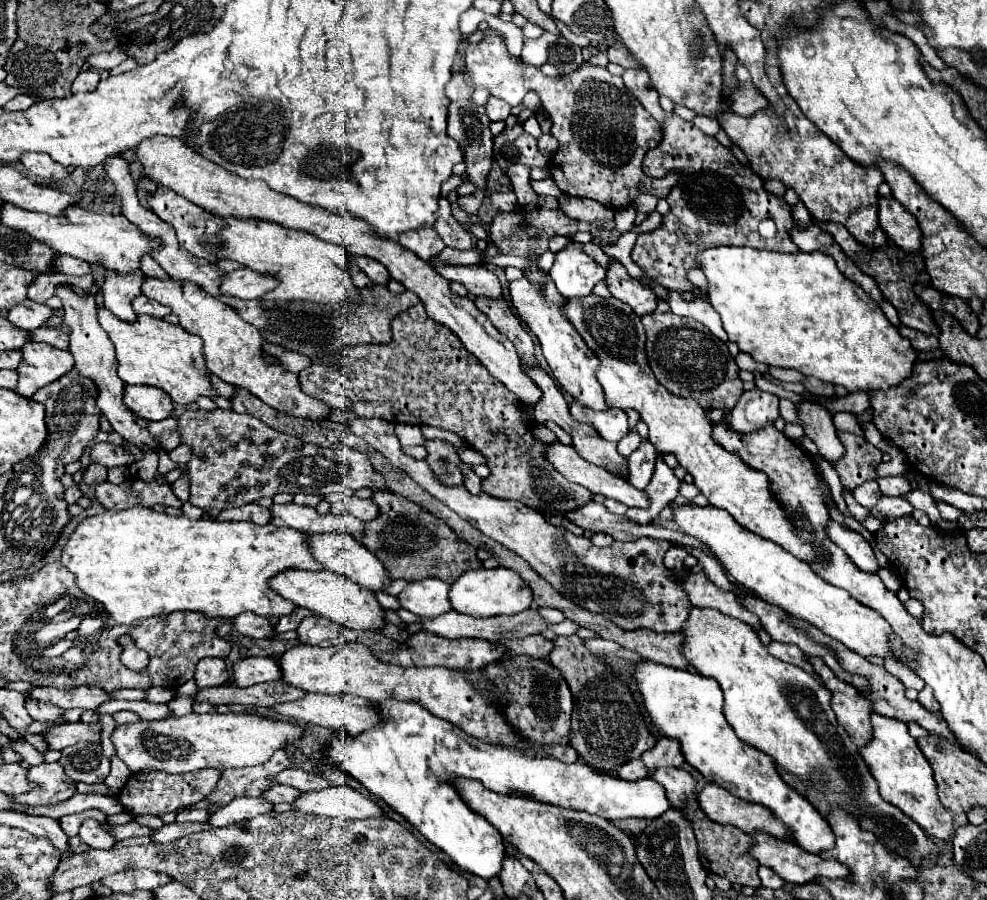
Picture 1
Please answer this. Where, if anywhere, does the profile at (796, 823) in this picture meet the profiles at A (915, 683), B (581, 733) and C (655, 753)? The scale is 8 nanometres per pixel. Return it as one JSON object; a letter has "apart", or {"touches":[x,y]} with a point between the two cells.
{"A":"apart","B":{"touches":[641,700]},"C":{"touches":[680,746]}}

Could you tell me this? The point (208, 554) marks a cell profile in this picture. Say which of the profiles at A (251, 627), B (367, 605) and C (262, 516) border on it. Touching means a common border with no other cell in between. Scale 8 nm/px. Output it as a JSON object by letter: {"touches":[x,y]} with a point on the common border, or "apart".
{"A":{"touches":[250,612]},"B":{"touches":[290,569]},"C":{"touches":[243,521]}}

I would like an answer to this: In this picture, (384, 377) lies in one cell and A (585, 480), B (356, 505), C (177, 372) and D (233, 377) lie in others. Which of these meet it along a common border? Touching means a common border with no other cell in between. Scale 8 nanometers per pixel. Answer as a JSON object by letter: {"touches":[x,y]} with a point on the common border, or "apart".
{"A":{"touches":[561,473]},"B":"apart","C":"apart","D":{"touches":[312,395]}}

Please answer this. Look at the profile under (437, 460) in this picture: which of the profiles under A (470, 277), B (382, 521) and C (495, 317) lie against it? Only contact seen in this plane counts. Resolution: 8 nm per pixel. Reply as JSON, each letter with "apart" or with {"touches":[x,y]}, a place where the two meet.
{"A":"apart","B":"apart","C":"apart"}

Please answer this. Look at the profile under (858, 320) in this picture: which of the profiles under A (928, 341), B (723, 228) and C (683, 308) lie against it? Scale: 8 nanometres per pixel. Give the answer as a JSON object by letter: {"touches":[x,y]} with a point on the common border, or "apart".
{"A":{"touches":[907,339]},"B":{"touches":[742,246]},"C":{"touches":[720,320]}}

